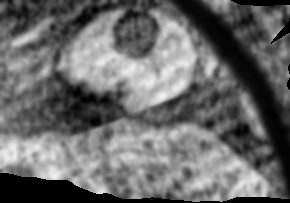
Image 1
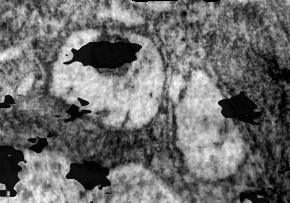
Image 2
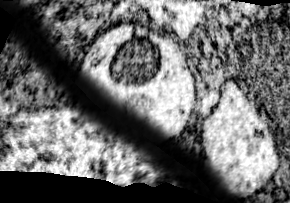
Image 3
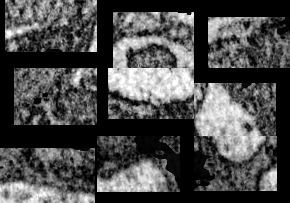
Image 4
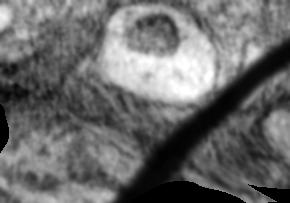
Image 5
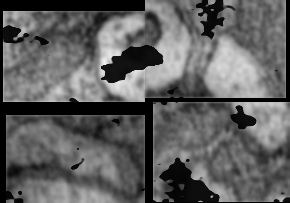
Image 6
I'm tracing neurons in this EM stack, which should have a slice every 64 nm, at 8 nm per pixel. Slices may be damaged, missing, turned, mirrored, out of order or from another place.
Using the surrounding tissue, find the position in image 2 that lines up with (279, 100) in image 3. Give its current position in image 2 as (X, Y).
(252, 86)

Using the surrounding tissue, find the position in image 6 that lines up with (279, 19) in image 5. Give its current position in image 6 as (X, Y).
(250, 16)

